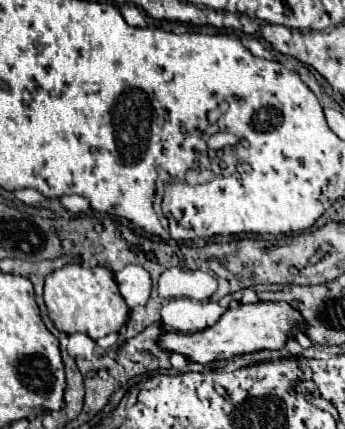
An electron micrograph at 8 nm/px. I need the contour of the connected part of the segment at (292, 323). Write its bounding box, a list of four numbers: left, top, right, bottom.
[156,303,302,363]

